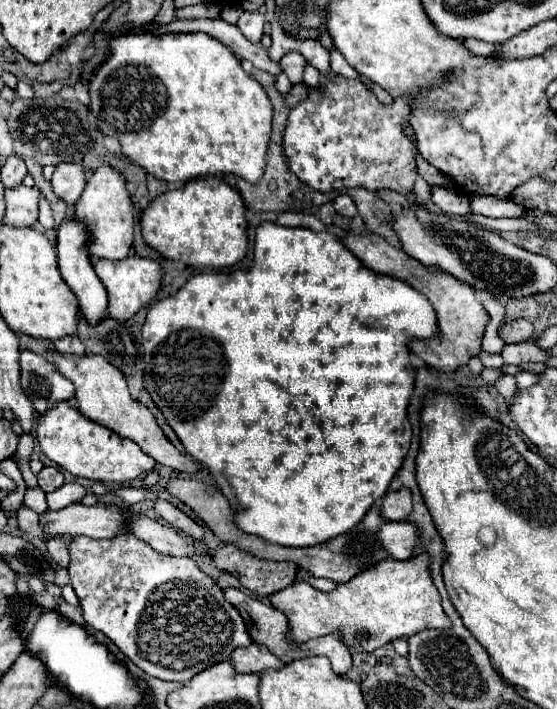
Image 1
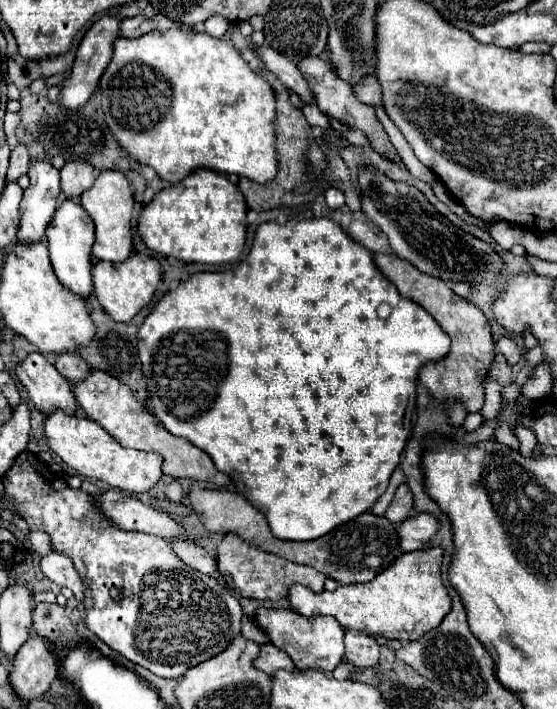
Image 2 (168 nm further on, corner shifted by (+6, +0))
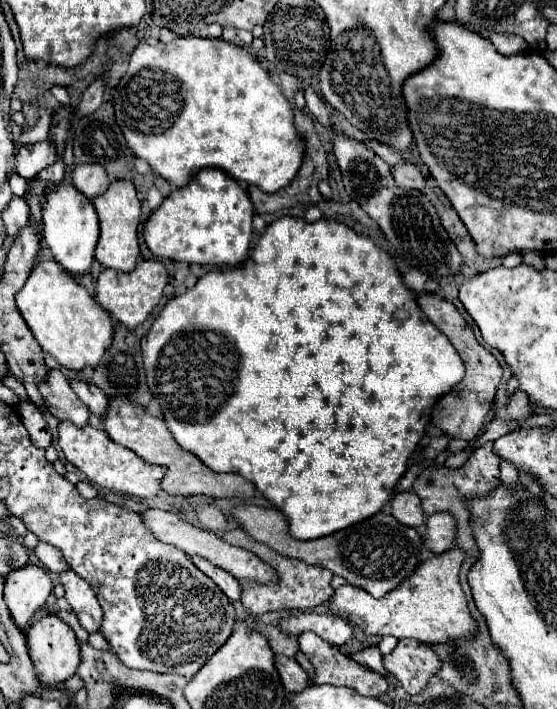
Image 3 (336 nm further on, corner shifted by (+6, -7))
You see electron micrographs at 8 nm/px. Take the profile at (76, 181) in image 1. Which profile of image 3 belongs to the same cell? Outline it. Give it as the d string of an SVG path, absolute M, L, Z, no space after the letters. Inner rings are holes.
M97 163L77 165L71 175L71 185L75 185L77 191L81 191L87 199L93 199L93 197L101 195L103 191L107 191L109 177L107 177L105 169Z

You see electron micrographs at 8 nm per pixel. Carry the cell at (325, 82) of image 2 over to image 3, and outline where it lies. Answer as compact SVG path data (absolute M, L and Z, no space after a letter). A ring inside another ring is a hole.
M397 163L391 167L391 173L395 175L395 183L399 183L399 187L403 189L419 189L423 191L425 187L425 179L423 175L419 173L419 169L411 163Z

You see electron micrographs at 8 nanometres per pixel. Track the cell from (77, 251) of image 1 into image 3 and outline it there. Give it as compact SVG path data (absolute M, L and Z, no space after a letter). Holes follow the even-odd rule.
M61 183L55 191L49 191L47 203L43 205L43 239L45 245L51 249L53 259L69 273L69 275L83 275L91 269L93 251L99 237L99 223L93 203L83 197L73 185Z

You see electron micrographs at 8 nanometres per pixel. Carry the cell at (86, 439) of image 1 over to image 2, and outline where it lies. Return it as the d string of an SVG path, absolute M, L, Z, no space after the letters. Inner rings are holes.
M57 410L55 414L49 414L45 422L45 438L49 448L57 456L61 456L67 466L75 468L81 476L107 482L109 486L115 486L127 492L147 492L163 476L161 474L163 458L159 454L123 448L91 418L77 418L77 416L65 414L63 410Z

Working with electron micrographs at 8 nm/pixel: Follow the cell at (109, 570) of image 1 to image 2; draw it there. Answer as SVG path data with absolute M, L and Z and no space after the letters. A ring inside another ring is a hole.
M19 452L19 454L13 458L13 464L11 464L9 470L3 474L1 480L3 480L3 486L5 486L5 496L15 502L15 510L17 510L17 514L27 522L27 526L29 526L31 530L45 530L45 532L51 536L51 542L55 544L53 550L55 550L55 552L61 552L61 554L67 554L67 556L73 560L73 564L75 564L79 576L81 576L81 578L85 580L85 584L87 584L87 596L85 596L85 600L83 600L85 610L87 610L87 628L89 628L93 634L97 634L111 650L119 652L119 654L125 656L127 660L131 660L131 662L135 662L135 664L139 664L139 666L151 670L155 676L161 676L161 678L181 678L189 668L193 668L193 666L197 666L197 664L209 660L211 656L217 656L219 652L223 652L223 650L241 634L241 616L243 616L243 612L241 612L241 606L239 606L237 598L235 598L225 586L217 584L215 578L209 578L209 576L205 576L205 574L201 574L201 572L195 572L191 566L187 566L187 564L173 552L171 540L157 538L157 536L149 536L149 534L135 532L135 530L121 530L121 528L117 528L115 524L111 524L111 522L101 514L101 510L95 506L95 496L87 494L87 492L81 490L81 488L71 488L71 486L65 482L65 478L63 478L63 476L55 476L55 472L51 472L51 468L49 468L43 460L39 460L37 454Z

